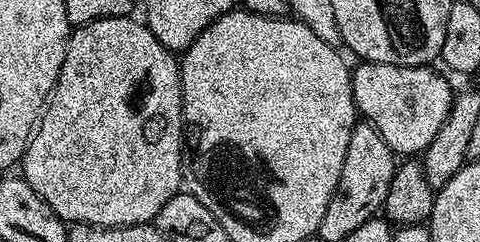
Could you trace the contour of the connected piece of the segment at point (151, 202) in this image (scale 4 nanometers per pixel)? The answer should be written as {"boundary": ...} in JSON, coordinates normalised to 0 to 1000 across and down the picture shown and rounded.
{"boundary":[[[265,66],[260,74],[210,74],[198,91],[181,91],[175,107],[165,107],[148,136],[142,182],[138,186],[138,227],[133,231],[133,264],[125,281],[125,314],[121,339],[113,355],[113,380],[104,393],[85,475],[83,500],[77,508],[75,533],[63,562],[63,587],[54,599],[54,628],[46,645],[42,674],[44,731],[52,736],[56,760],[81,802],[115,876],[129,897],[131,917],[152,926],[156,917],[179,917],[188,934],[292,934],[313,926],[323,913],[333,876],[333,860],[342,860],[342,843],[350,843],[350,826],[360,802],[373,798],[375,773],[383,752],[383,492],[379,479],[379,293],[375,256],[369,236],[354,211],[348,190],[333,182],[333,165],[325,165],[325,149],[304,107],[302,87],[290,83],[285,70]]]}

